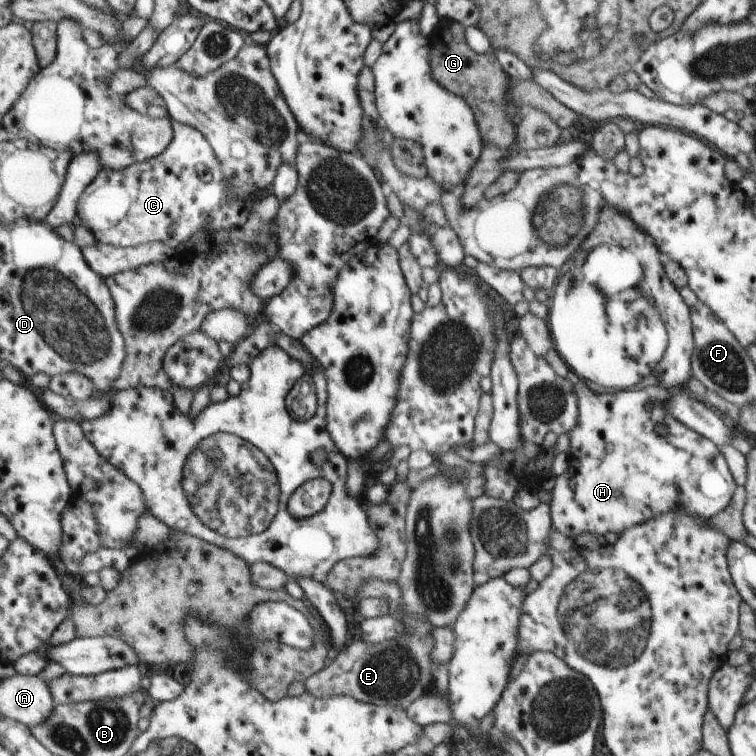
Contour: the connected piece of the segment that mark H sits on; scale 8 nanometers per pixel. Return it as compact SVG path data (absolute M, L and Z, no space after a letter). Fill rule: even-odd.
M581 379L577 382L573 380L572 387L575 389L576 404L579 407L579 415L577 415L576 426L573 427L567 434L570 440L570 448L567 452L568 467L563 474L555 476L555 486L551 492L551 499L549 500L549 514L552 524L552 529L574 539L579 535L589 533L592 535L602 536L606 532L613 532L613 534L619 534L620 532L627 531L628 528L635 527L638 524L655 517L657 515L666 513L667 511L673 511L675 508L680 507L685 513L689 515L695 515L696 517L711 518L714 514L721 512L727 504L733 494L736 487L735 481L727 468L725 459L721 454L719 448L712 443L709 439L701 436L698 432L693 432L693 429L687 428L684 424L681 424L678 420L675 420L673 416L666 411L663 405L657 405L655 403L658 391L653 387L645 387L642 389L635 389L627 386L625 389L615 392L603 392L601 394L593 393ZM645 404L653 405L650 409L643 408ZM663 426L666 428L665 433L659 432L657 428Z

